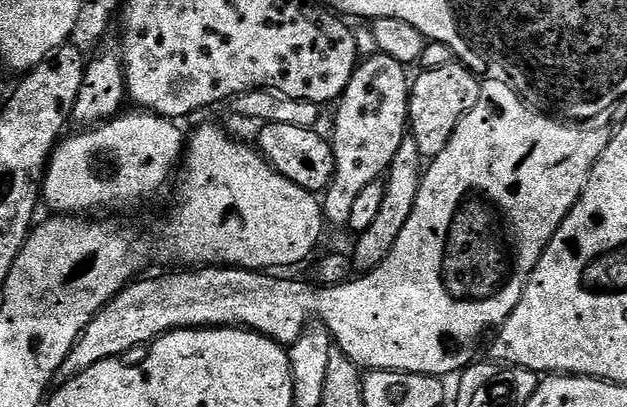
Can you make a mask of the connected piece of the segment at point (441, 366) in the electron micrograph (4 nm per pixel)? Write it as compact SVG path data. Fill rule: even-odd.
M494 78L494 80L488 81L486 79L481 86L479 102L475 102L473 109L461 119L455 134L451 134L451 142L447 142L443 154L432 157L430 164L433 165L430 168L428 165L424 169L419 186L419 198L415 198L415 210L411 210L411 218L407 218L407 226L403 226L399 238L395 238L395 246L391 246L391 254L387 254L387 258L383 258L383 262L378 268L372 268L370 272L358 275L356 277L358 280L349 278L342 284L329 287L318 286L313 282L304 284L301 280L284 280L281 277L284 275L270 274L265 270L232 266L205 266L200 270L181 270L185 272L173 272L170 276L157 276L154 280L138 279L136 282L126 284L125 289L119 293L116 299L107 301L89 320L89 325L81 331L81 337L77 339L75 346L71 346L71 354L67 354L67 358L63 362L59 373L60 379L62 381L74 380L76 376L91 370L91 366L95 366L99 362L124 357L124 352L129 352L132 348L139 347L140 344L148 346L154 340L164 336L166 332L176 332L179 328L248 328L251 332L258 332L260 336L271 338L277 344L288 346L296 342L299 334L303 334L303 330L310 322L325 324L333 336L334 345L341 348L343 354L361 370L410 372L411 374L449 378L449 375L453 371L456 373L462 364L459 357L449 356L448 350L445 349L445 339L473 340L476 336L483 335L488 328L500 329L501 324L511 314L511 310L515 310L515 306L519 306L519 298L523 298L523 290L527 290L527 282L531 278L543 250L551 242L555 230L559 230L563 218L567 218L567 214L573 209L581 193L585 191L589 175L593 173L593 167L605 152L605 147L611 139L608 131L605 133L603 129L593 127L597 126L586 126L581 122L562 122L552 115L542 114L526 104L522 100L521 94L504 80Z

